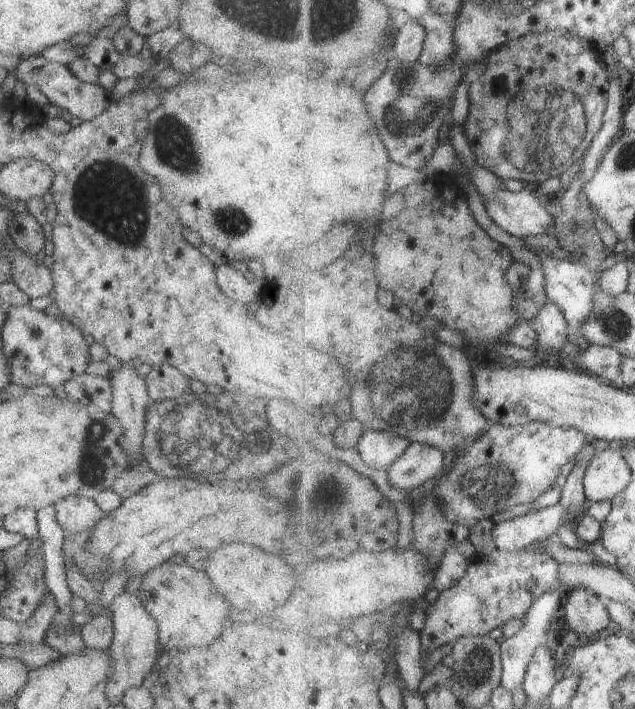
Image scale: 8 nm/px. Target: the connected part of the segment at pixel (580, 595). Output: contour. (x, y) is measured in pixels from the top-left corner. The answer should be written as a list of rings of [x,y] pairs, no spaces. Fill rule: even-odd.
[[[587,589],[567,594],[563,609],[568,625],[581,635],[581,640],[603,636],[605,630],[615,628],[607,601]]]

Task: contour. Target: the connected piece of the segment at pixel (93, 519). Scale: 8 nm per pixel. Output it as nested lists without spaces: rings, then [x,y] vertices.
[[[77,495],[62,498],[53,508],[58,525],[70,535],[94,529],[106,516],[93,499]]]

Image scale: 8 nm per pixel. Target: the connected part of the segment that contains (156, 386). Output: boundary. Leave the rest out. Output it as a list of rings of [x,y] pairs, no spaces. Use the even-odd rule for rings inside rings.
[[[157,365],[143,379],[151,401],[175,400],[190,389],[191,380],[169,365]]]

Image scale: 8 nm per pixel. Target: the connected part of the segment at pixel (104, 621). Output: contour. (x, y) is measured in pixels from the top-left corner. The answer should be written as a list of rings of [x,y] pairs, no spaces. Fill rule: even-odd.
[[[104,614],[82,619],[79,630],[86,649],[106,651],[113,640],[111,618]]]

